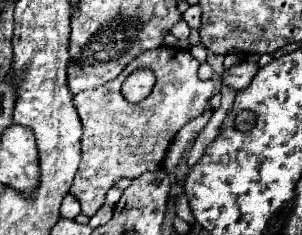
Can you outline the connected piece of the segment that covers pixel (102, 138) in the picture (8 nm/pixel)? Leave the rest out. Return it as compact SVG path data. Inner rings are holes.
M166 47L140 53L120 77L74 95L74 107L82 121L82 161L72 181L70 193L80 201L82 213L92 215L104 205L104 197L112 183L120 177L140 177L146 171L162 169L164 157L174 135L198 115L212 111L210 99L214 95L212 81L198 79L198 61L190 51ZM138 69L150 69L156 75L152 93L140 101L130 103L122 95L122 83L126 77Z

